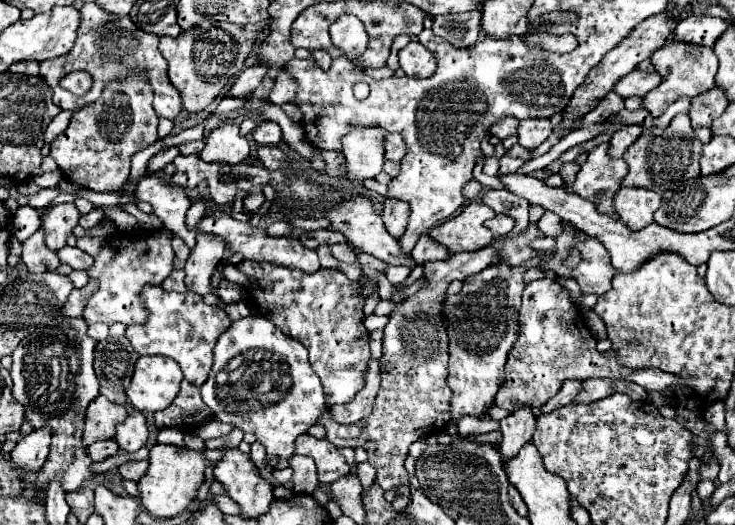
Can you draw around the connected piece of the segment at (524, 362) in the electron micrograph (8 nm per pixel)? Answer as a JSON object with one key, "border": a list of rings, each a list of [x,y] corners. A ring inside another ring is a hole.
{"border":[[[538,279],[526,285],[522,295],[522,307],[518,311],[518,339],[508,353],[506,361],[506,385],[502,385],[502,393],[498,393],[496,405],[508,409],[510,413],[520,407],[540,407],[550,397],[554,397],[566,379],[590,379],[590,377],[608,377],[608,379],[624,379],[632,381],[646,391],[662,391],[672,383],[682,383],[678,377],[670,377],[668,373],[658,373],[658,369],[626,369],[618,365],[614,351],[598,353],[596,339],[586,329],[586,323],[572,303],[568,289],[564,289],[554,279]]]}

